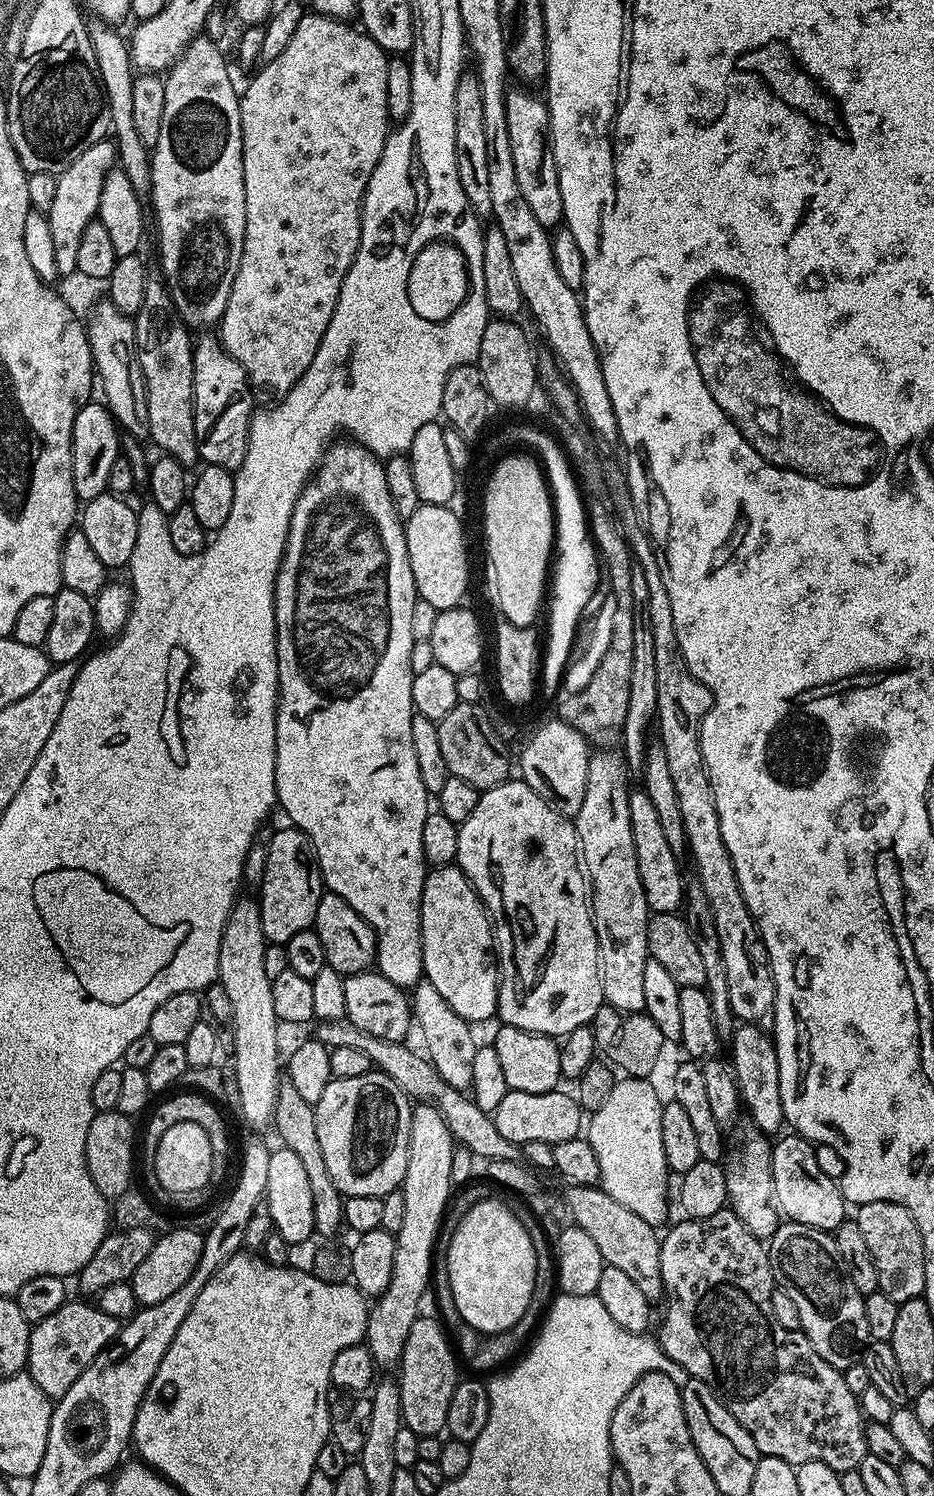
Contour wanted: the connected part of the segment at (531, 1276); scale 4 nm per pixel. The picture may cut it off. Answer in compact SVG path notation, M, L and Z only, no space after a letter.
M485 1198L470 1210L466 1210L466 1218L458 1222L458 1230L447 1237L448 1272L446 1278L450 1282L450 1290L454 1294L454 1306L458 1306L458 1314L474 1332L485 1334L507 1334L511 1328L526 1314L536 1294L536 1251L534 1242L530 1242L530 1234L526 1234L526 1226L516 1217L511 1207L507 1208L500 1200Z

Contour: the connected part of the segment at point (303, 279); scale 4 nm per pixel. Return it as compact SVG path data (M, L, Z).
M305 14L298 22L298 30L294 30L294 38L290 38L286 50L282 50L278 58L267 61L263 65L264 69L240 92L242 178L246 186L246 234L242 258L238 262L238 274L234 278L226 310L218 325L218 335L220 345L248 371L251 387L259 395L261 392L264 396L272 396L271 398L285 396L314 362L314 354L326 334L326 326L330 326L330 318L334 318L340 287L360 245L360 215L370 174L374 174L374 166L378 166L378 158L382 158L384 144L388 141L390 121L386 106L386 66L390 56L382 50L382 46L378 46L378 42L374 42L374 38L368 36L367 32L359 27L351 28L352 26L351 23L329 16Z

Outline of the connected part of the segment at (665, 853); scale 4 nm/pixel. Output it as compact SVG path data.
M642 790L629 791L630 830L634 830L634 850L638 858L638 874L642 878L642 890L653 913L676 912L683 905L686 880L680 877L681 861L670 850L662 822L654 810L654 802Z

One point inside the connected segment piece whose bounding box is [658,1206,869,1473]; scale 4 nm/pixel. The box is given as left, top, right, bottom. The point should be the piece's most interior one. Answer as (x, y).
(718, 1325)

